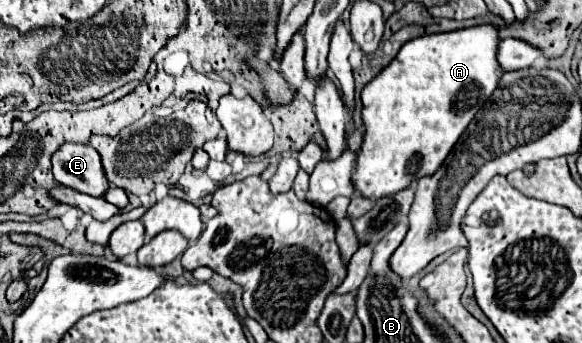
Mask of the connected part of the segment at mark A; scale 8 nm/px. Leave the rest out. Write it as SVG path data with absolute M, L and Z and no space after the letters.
M491 23L423 35L407 41L399 49L397 57L371 83L365 85L361 93L365 137L361 149L357 151L357 169L353 173L355 189L359 189L363 197L379 199L397 193L399 189L409 187L419 177L431 175L435 173L435 169L439 169L447 153L453 149L455 141L481 109L481 103L487 101L499 87L503 69L497 61L497 47L499 29Z

